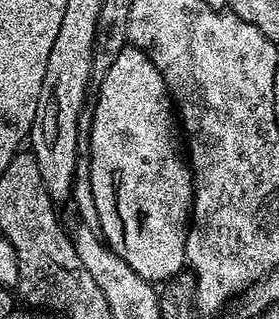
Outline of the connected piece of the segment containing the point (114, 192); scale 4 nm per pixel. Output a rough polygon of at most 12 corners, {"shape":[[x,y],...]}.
{"shape":[[140,48],[91,116],[98,231],[141,278],[184,271],[195,185]]}

